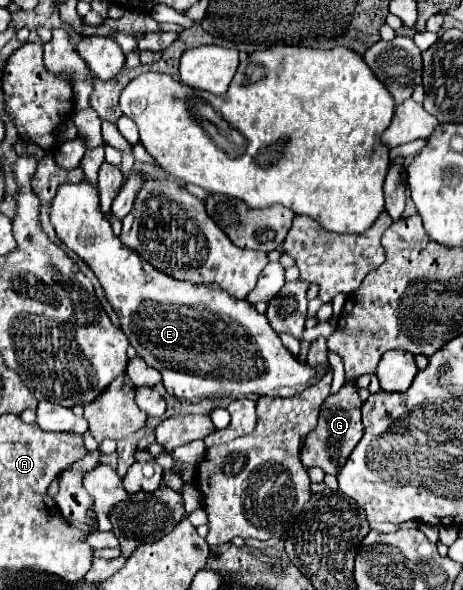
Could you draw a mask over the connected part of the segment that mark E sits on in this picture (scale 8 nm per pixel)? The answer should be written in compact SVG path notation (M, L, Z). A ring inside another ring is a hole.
M89 180L77 184L67 182L59 186L51 204L51 224L59 240L79 258L83 258L93 274L99 278L107 300L121 320L121 330L125 332L137 354L149 366L161 372L163 384L171 396L185 402L199 402L211 396L293 396L319 382L321 372L315 372L311 366L299 362L289 350L285 350L267 316L259 314L247 300L235 300L225 290L219 290L219 286L181 282L167 274L161 274L149 262L139 258L139 254L123 246L113 234L109 220L101 212L99 194Z

